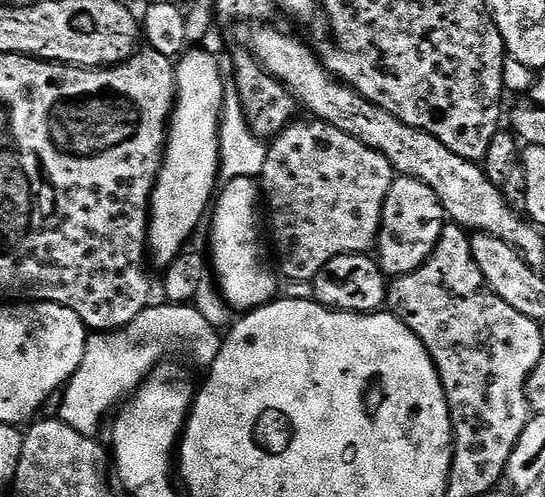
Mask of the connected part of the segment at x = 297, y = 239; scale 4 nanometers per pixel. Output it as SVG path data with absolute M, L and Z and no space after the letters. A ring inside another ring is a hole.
M300 118L289 124L279 136L271 141L262 177L262 192L266 197L266 212L267 215L268 212L272 215L272 240L276 243L277 254L280 255L278 268L283 275L284 272L288 275L286 277L289 281L315 280L316 275L322 270L322 266L326 266L326 262L330 262L330 258L338 258L342 254L371 253L377 247L380 239L380 223L382 222L386 194L390 194L390 186L396 181L398 175L392 163L385 156L378 154L378 150L370 150L370 146L362 146L362 142L358 142L358 138L354 138L350 134L342 134L342 130L338 130L329 124L324 124L321 120L315 118L304 119L306 120Z

